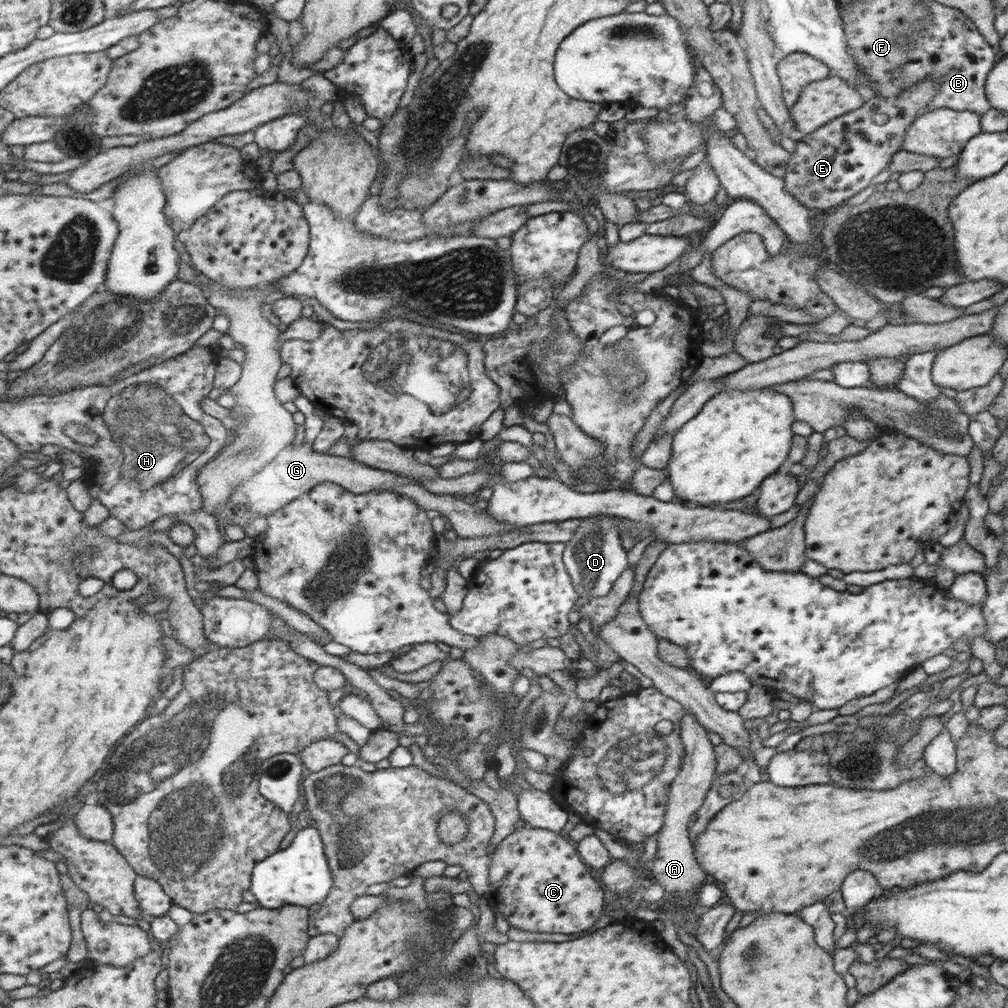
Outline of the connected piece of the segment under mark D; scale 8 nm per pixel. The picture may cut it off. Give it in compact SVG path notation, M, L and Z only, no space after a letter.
M607 514L579 518L579 528L571 533L562 553L562 563L579 597L595 598L607 594L614 580L625 570L627 554L619 544L619 536L613 520Z

